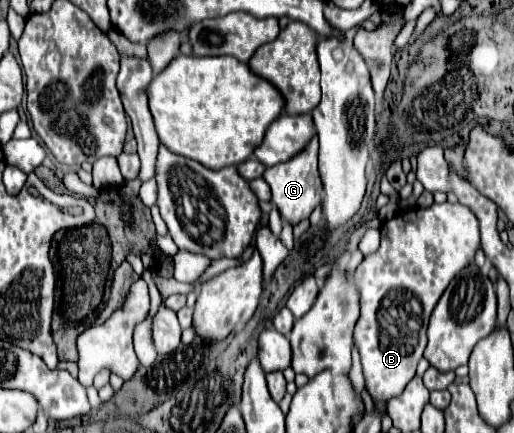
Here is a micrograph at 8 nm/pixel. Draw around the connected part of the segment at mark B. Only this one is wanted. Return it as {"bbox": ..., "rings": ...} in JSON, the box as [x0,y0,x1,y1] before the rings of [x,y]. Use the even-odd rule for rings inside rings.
{"bbox":[354,203,480,399],"rings":[[[434,203],[428,209],[406,209],[400,211],[396,217],[382,223],[382,243],[380,249],[368,255],[358,269],[354,271],[354,285],[360,293],[360,319],[354,329],[354,343],[360,349],[362,369],[366,387],[372,399],[392,399],[402,393],[402,389],[412,381],[416,375],[416,365],[422,359],[426,347],[426,327],[432,309],[436,307],[440,295],[454,279],[458,271],[462,271],[468,263],[474,261],[474,253],[480,247],[480,229],[476,215],[456,203]]]}

